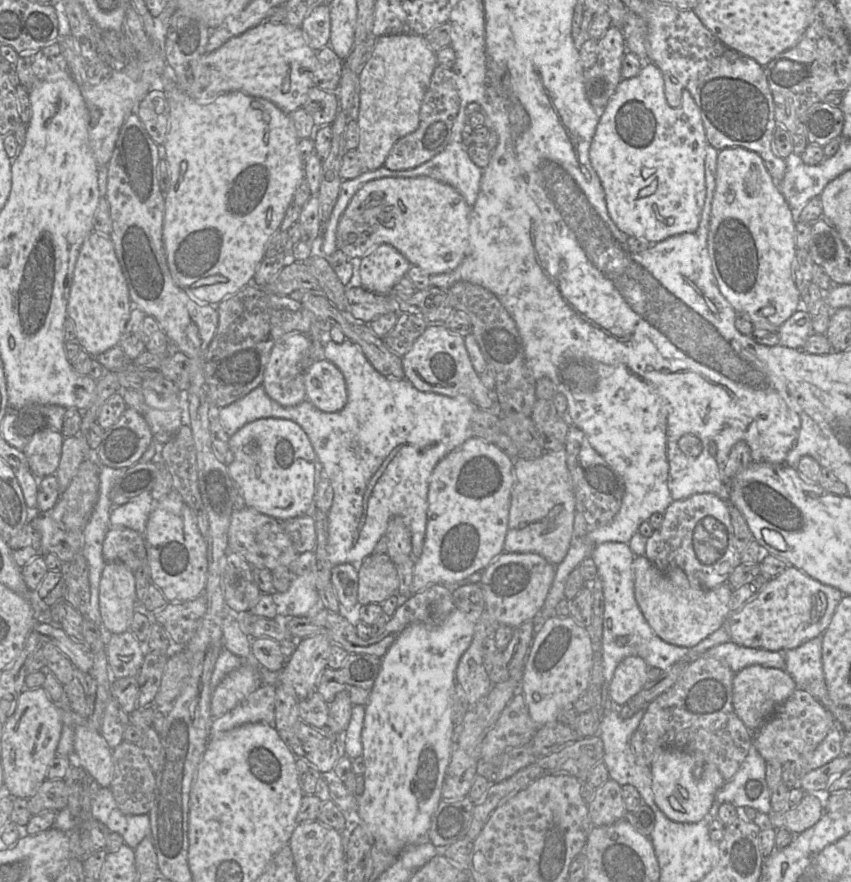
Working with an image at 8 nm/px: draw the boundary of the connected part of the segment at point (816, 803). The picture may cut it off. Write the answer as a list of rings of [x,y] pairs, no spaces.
[[[812,792],[805,793],[800,803],[784,812],[773,812],[769,815],[769,823],[775,830],[786,829],[794,835],[816,824],[825,813],[824,802],[829,793]]]

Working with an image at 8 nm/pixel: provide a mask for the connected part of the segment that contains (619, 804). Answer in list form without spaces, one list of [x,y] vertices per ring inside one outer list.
[[[609,778],[596,788],[593,800],[588,804],[588,814],[593,826],[606,826],[627,817],[622,786]]]

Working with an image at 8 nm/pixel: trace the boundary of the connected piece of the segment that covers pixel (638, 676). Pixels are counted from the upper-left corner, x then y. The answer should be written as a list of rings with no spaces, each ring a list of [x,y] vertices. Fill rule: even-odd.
[[[638,656],[626,657],[618,664],[609,685],[609,698],[614,705],[625,705],[649,683],[648,669]]]

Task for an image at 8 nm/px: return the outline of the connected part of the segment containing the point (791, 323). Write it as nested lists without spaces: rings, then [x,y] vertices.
[[[800,308],[778,328],[777,333],[780,346],[802,349],[813,334],[811,314]]]

